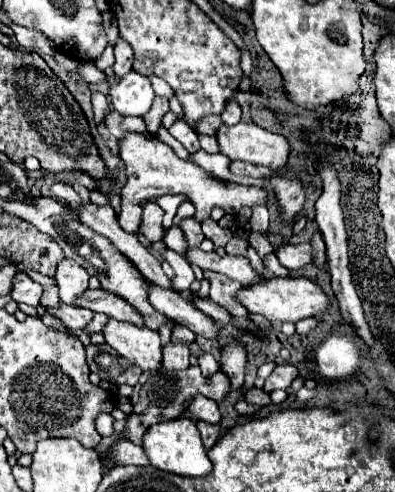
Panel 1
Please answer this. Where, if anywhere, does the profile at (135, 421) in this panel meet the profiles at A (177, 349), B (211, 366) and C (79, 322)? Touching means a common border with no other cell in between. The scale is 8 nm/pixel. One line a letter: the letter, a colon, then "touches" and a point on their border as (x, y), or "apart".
A: touches (176, 369)
B: touches (206, 376)
C: apart

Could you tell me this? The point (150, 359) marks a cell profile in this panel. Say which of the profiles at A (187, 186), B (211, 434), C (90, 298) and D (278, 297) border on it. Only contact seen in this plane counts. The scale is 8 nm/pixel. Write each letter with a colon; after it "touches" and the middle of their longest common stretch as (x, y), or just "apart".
A: apart
B: apart
C: touches (127, 322)
D: apart

